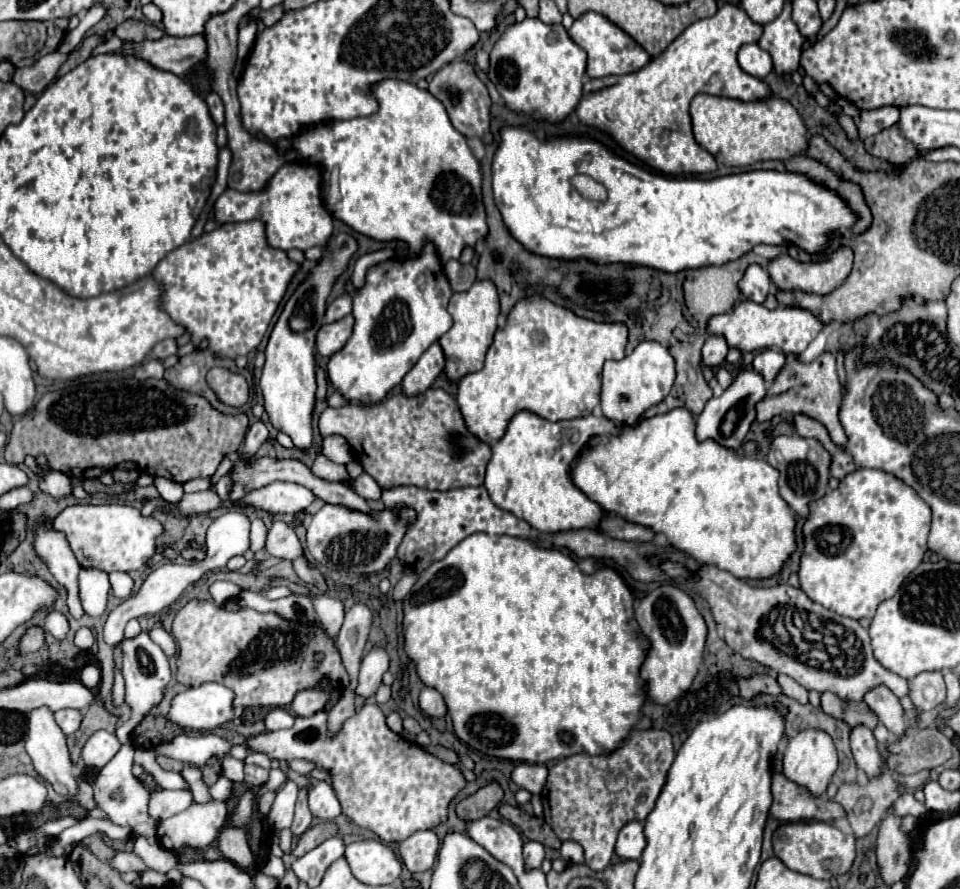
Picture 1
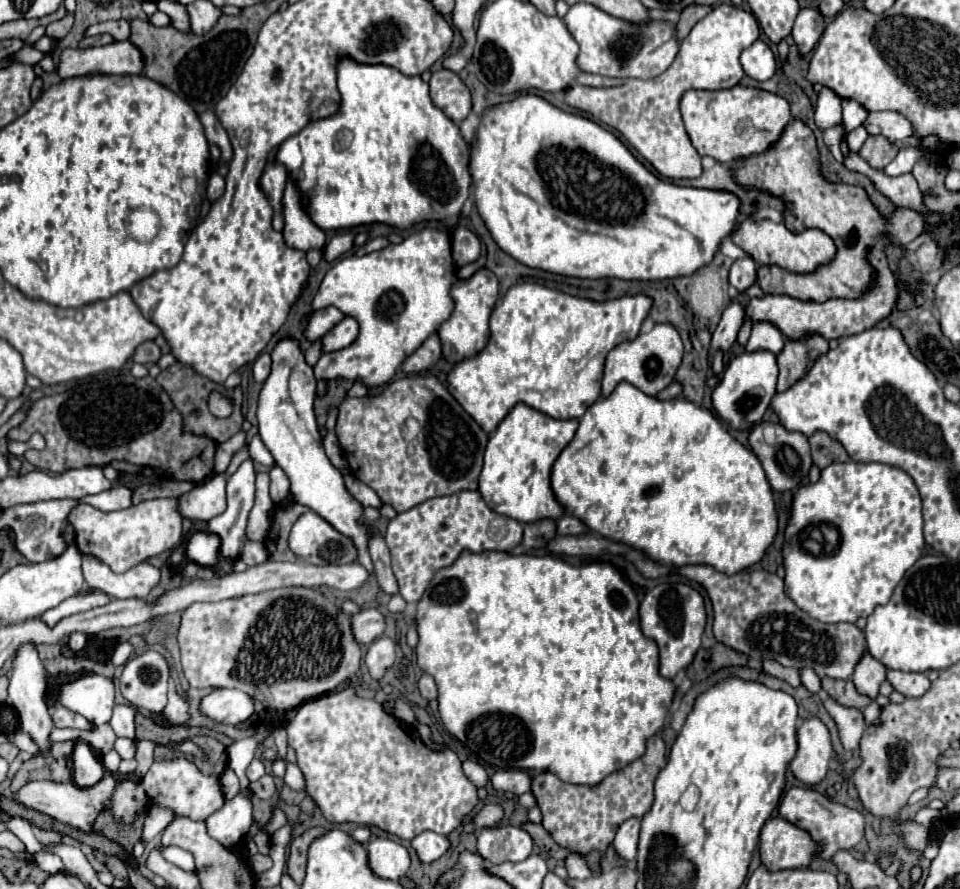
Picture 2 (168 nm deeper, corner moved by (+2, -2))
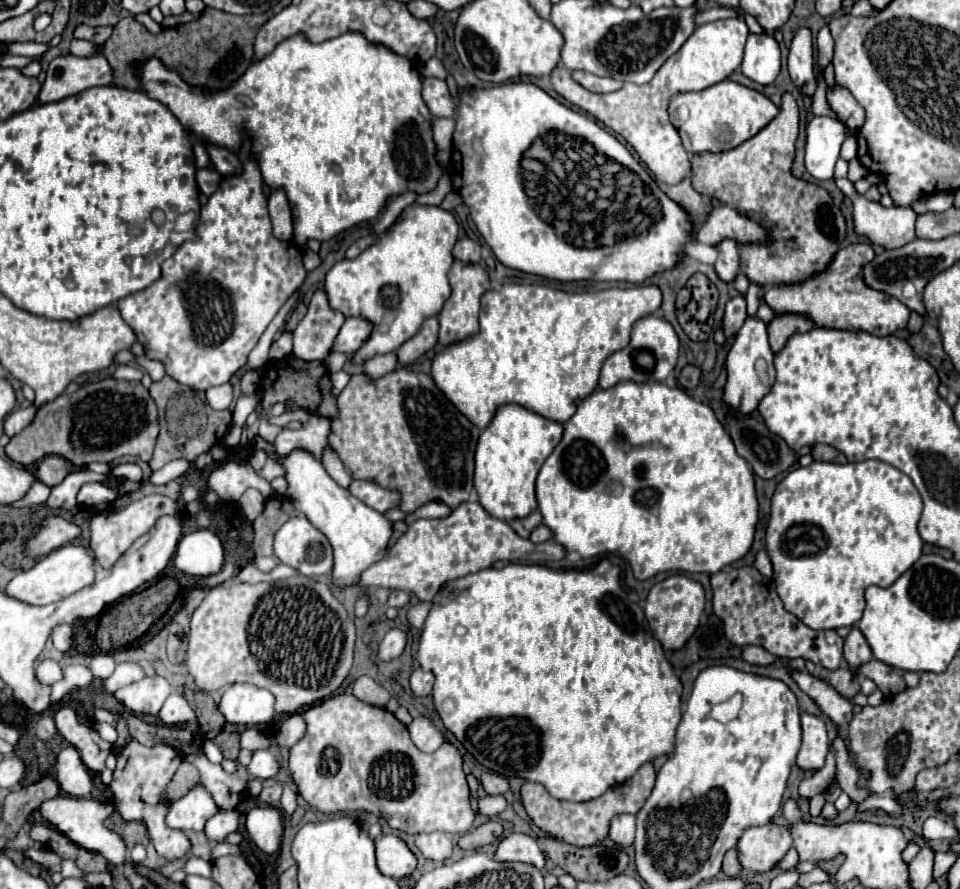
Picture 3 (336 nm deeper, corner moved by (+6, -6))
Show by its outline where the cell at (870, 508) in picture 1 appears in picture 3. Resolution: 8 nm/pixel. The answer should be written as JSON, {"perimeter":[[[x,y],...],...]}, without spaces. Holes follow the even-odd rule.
{"perimeter":[[[869,459],[845,465],[813,461],[809,467],[791,471],[771,499],[767,525],[767,553],[775,571],[773,583],[785,609],[811,629],[855,625],[865,609],[865,589],[869,585],[891,587],[921,557],[923,541],[917,533],[921,511],[923,501],[913,481],[883,461]],[[793,527],[805,527],[805,535],[789,537]]]}

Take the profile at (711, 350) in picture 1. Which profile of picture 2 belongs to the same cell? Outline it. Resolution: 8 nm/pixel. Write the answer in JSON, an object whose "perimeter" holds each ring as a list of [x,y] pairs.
{"perimeter":[[[731,303],[723,311],[723,317],[721,317],[721,321],[719,321],[719,325],[717,325],[715,333],[713,333],[711,347],[727,351],[735,343],[743,321],[745,321],[745,307],[741,303]]]}

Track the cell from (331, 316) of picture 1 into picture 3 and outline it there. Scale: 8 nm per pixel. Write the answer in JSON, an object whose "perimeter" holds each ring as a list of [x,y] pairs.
{"perimeter":[[[317,291],[309,303],[307,315],[293,331],[293,355],[303,361],[323,361],[339,333],[345,317],[333,311],[323,291]]]}

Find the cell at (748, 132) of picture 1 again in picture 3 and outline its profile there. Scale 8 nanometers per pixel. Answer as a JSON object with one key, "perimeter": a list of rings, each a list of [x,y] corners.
{"perimeter":[[[725,79],[697,93],[679,93],[671,99],[669,105],[671,123],[679,131],[683,147],[693,155],[735,149],[753,135],[757,135],[767,123],[775,119],[777,113],[779,109],[763,93],[747,89],[731,79]]]}

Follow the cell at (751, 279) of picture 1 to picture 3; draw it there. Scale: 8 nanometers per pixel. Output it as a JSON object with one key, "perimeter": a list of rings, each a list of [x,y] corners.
{"perimeter":[[[727,239],[723,243],[717,245],[717,251],[719,251],[719,259],[715,263],[715,271],[719,275],[721,281],[725,283],[733,283],[735,277],[739,275],[741,271],[741,259],[739,259],[739,247],[735,241]]]}

